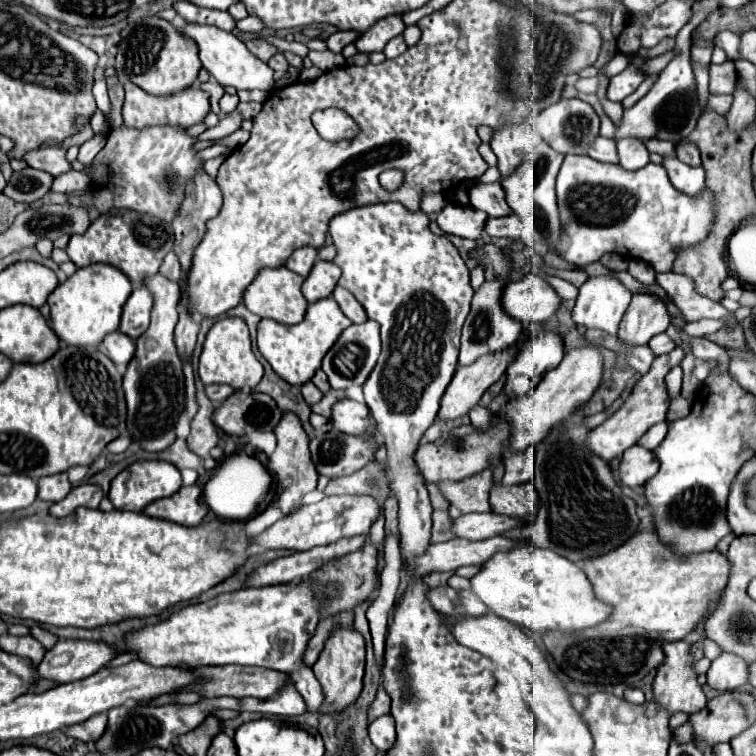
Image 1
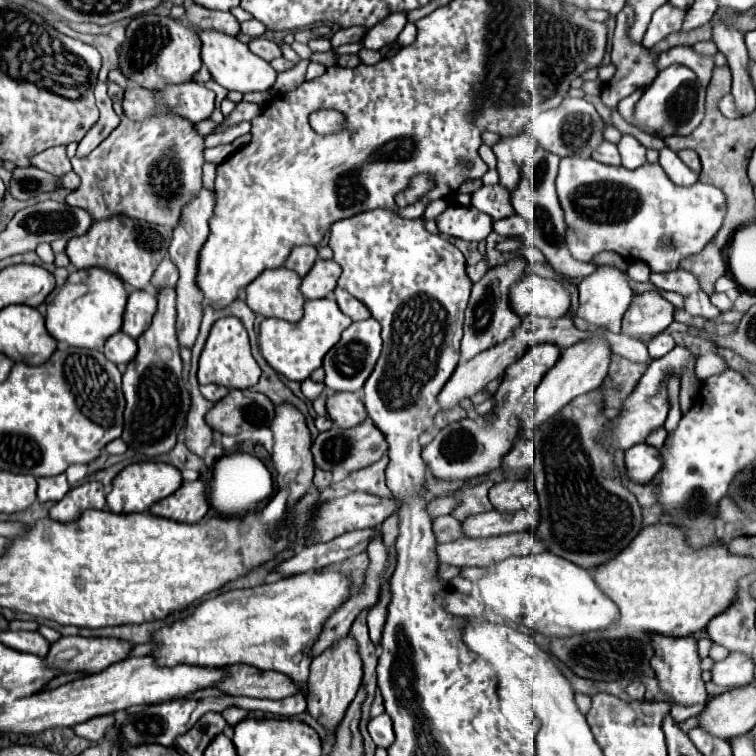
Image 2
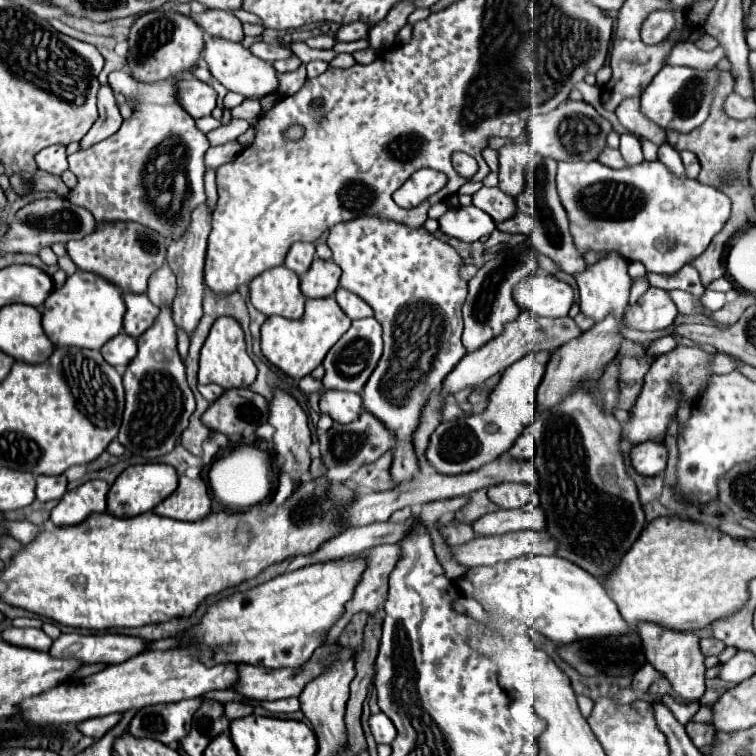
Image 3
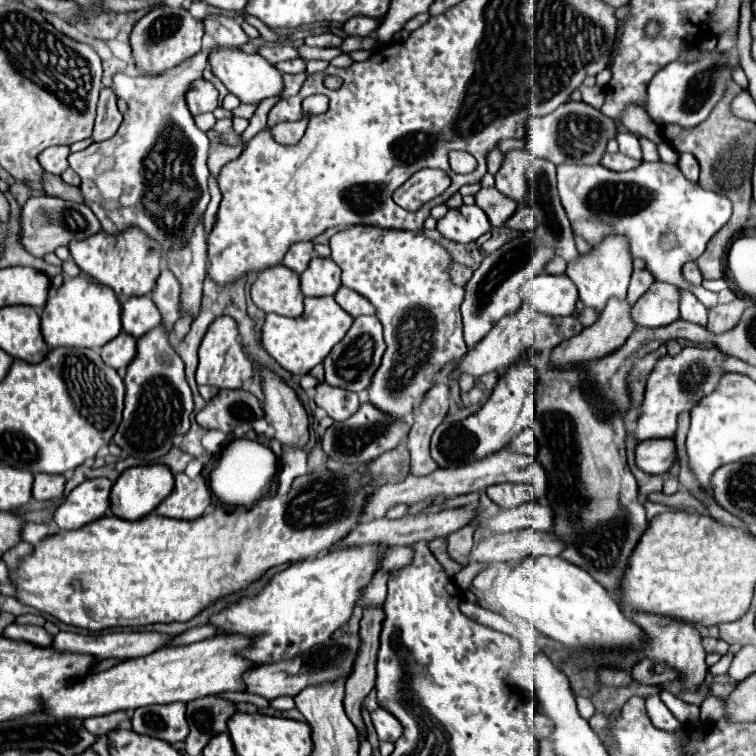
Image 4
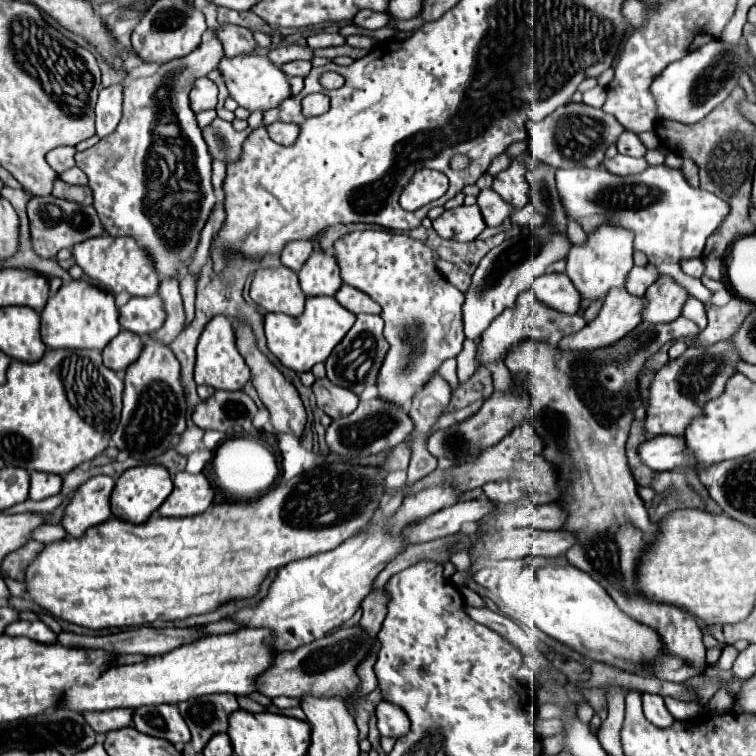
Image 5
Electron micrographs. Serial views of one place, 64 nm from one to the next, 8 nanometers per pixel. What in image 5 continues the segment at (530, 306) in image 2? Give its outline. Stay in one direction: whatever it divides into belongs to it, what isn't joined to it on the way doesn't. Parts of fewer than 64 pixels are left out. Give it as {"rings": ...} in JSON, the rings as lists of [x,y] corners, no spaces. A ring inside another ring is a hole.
{"rings":[[[544,274],[532,282],[530,290],[544,306],[562,314],[576,314],[580,308],[582,298],[566,274]]]}

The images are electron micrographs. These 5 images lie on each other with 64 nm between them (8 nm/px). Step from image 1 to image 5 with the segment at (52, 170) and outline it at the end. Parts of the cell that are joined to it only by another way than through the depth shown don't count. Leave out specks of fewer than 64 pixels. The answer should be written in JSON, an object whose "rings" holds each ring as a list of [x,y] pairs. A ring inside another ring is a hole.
{"rings":[[[60,146],[60,148],[54,148],[52,152],[48,152],[46,160],[48,160],[50,168],[54,168],[54,172],[62,174],[64,170],[74,166],[74,154],[76,154],[76,150],[72,146]]]}

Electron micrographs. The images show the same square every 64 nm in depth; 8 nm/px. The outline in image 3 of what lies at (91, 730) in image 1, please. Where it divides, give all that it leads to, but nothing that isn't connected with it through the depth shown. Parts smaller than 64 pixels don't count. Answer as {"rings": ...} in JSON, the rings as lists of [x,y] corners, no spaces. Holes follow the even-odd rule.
{"rings":[[[112,714],[112,716],[102,716],[102,718],[92,718],[92,720],[84,720],[78,724],[80,732],[84,732],[84,736],[92,736],[94,740],[100,740],[110,728],[116,726],[116,722],[120,720],[120,714]]]}

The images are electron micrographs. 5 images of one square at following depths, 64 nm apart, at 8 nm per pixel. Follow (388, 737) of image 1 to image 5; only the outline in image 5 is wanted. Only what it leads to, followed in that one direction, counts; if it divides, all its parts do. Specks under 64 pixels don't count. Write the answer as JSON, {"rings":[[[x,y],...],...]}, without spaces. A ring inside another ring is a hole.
{"rings":[[[384,700],[376,706],[376,720],[378,720],[378,730],[380,730],[382,738],[386,738],[386,736],[400,738],[410,728],[408,716],[398,706],[388,704]]]}

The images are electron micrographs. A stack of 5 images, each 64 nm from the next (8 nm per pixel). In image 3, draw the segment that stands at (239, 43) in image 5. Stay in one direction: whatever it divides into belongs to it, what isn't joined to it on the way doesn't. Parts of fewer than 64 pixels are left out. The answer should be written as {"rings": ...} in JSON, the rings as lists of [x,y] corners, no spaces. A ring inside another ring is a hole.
{"rings":[[[204,10],[200,14],[190,14],[190,18],[204,30],[208,36],[220,36],[232,42],[240,42],[244,38],[242,22],[224,10]]]}

